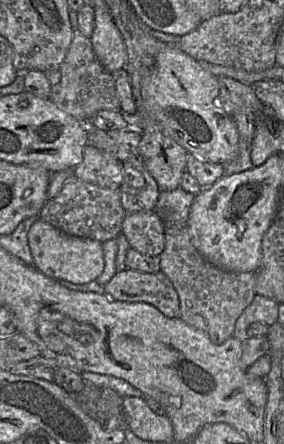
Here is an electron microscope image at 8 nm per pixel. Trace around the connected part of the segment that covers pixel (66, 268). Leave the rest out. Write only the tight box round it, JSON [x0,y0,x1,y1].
[28,219,105,284]

